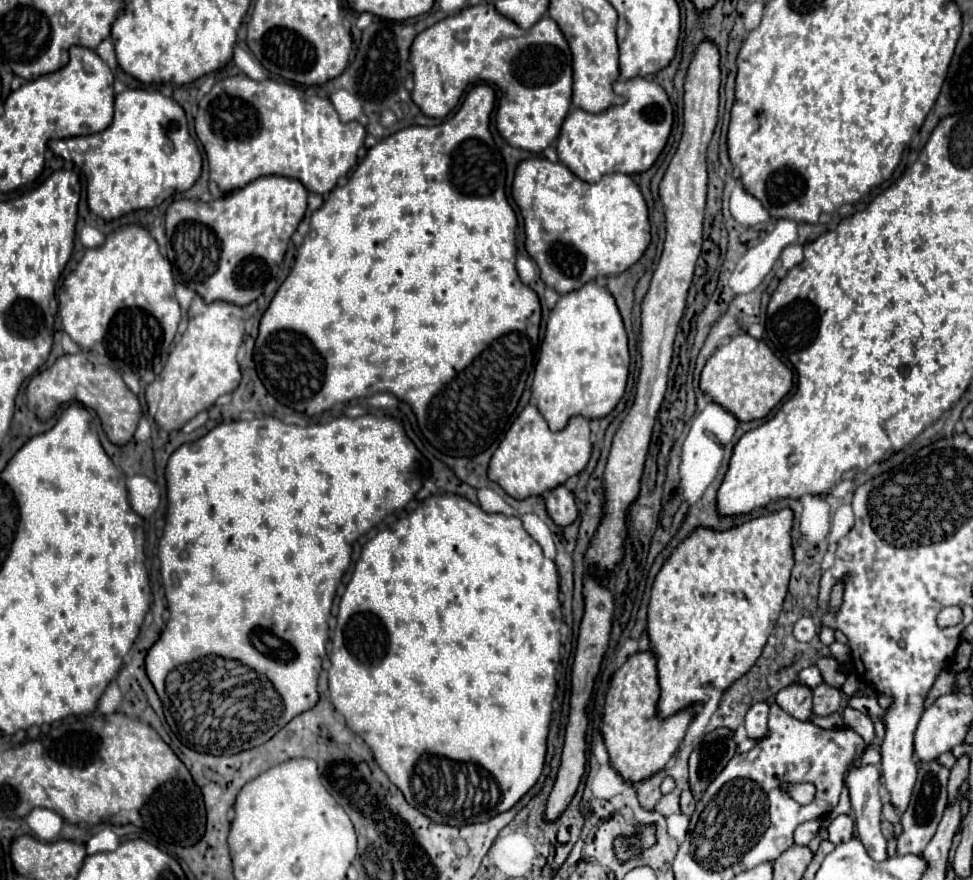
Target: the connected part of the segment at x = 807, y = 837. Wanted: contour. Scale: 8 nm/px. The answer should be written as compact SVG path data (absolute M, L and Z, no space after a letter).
M817 819L801 823L801 825L795 829L795 837L793 837L795 845L807 845L807 843L817 835L817 831L819 831L819 821L817 821Z

